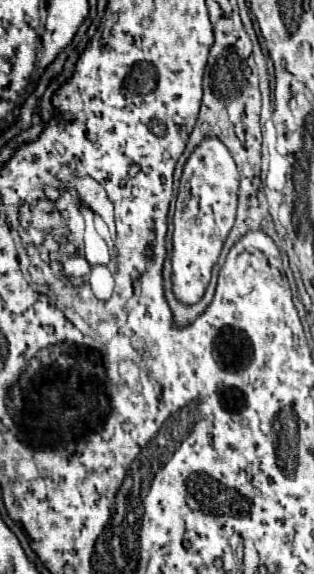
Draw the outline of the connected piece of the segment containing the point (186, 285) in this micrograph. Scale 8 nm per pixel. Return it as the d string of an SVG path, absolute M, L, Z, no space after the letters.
M205 136L183 168L173 220L173 292L185 304L195 304L209 284L211 270L235 224L237 192L239 170L231 152L217 136Z

